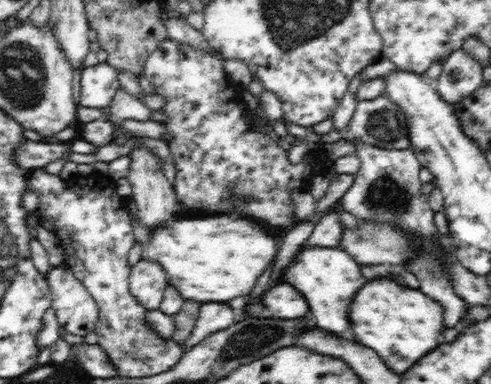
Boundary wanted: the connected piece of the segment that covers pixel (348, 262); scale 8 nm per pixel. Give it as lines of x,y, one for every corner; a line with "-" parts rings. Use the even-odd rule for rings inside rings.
305,246
298,249
283,273
283,281
293,285
309,303
310,317
313,315
318,327
327,331
350,334
349,305
355,297
357,289
361,289
367,281
361,274
361,265
341,248

